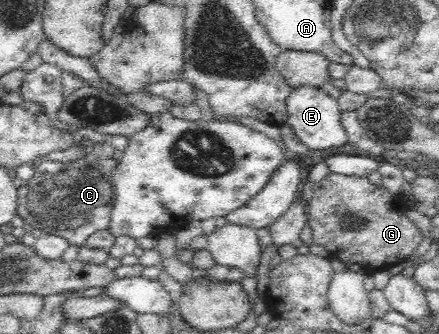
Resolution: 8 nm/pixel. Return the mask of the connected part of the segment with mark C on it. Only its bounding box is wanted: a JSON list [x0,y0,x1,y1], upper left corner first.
[17,157,114,246]

